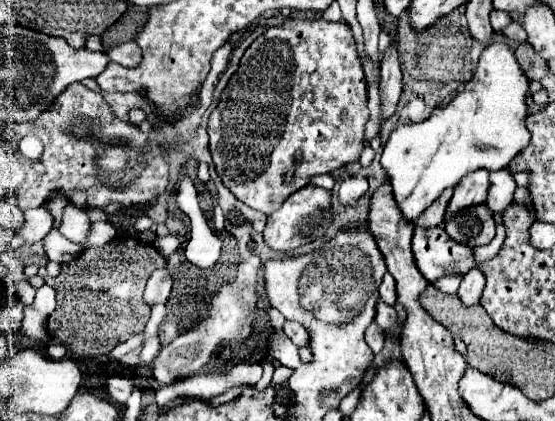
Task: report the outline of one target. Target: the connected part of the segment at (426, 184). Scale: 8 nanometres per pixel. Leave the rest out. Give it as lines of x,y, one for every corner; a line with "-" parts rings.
493,42
483,50
473,78
465,84
463,92
457,94
457,98
453,98
443,108
435,108
427,120
419,124
401,124
391,132
383,148
381,164
387,170
387,176
393,186
393,198
407,222
419,218
419,214
423,214
423,210
445,188
457,186
465,174
475,172
479,168
485,168
489,172
507,168
507,162
511,162
515,154
519,154
529,144
529,132
525,126
527,92
529,92
529,80
519,68
515,60
515,52
505,42

